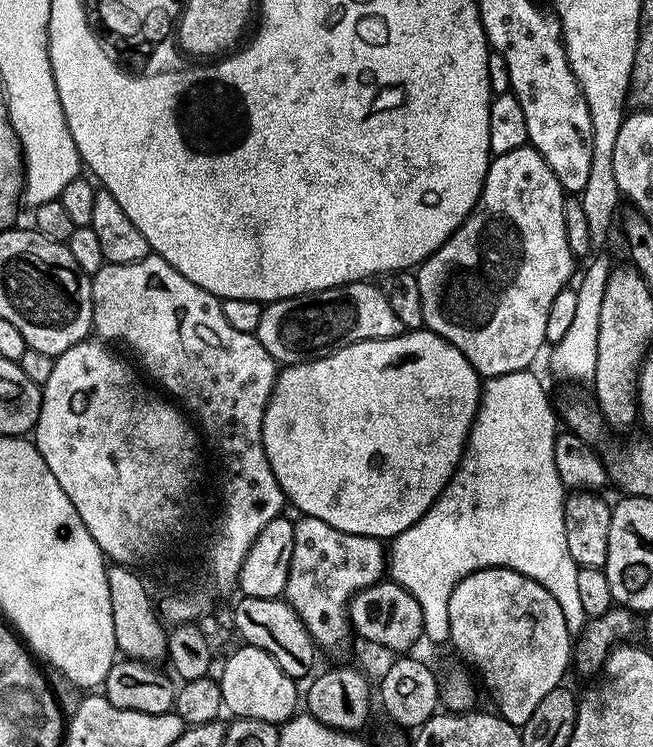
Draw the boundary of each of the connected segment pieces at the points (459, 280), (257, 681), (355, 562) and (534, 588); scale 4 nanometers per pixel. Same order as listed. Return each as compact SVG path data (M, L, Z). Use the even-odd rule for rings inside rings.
M525 146L518 150L510 150L510 154L497 156L489 163L478 202L472 208L472 213L461 222L459 230L433 256L428 257L423 264L419 265L416 277L418 278L418 290L422 290L422 314L427 331L437 332L458 350L462 350L462 354L474 366L474 370L480 373L481 377L501 376L531 369L536 355L540 352L540 347L545 347L546 318L550 318L550 306L554 302L554 298L558 298L561 290L569 287L571 280L568 279L572 276L574 246L568 241L568 222L564 199L566 199L564 187L560 185L554 170L546 162L546 158L542 158L542 154L538 154L536 148Z
M244 644L237 652L232 652L224 660L224 669L220 679L220 689L224 699L224 707L233 717L242 720L261 720L267 724L283 726L298 712L297 681L287 676L266 654L266 650L258 650L258 646ZM297 704L297 708L296 708Z
M304 516L295 521L296 529L294 530L294 558L290 558L290 574L286 578L286 586L284 587L283 599L287 600L289 606L298 614L298 618L302 618L302 622L306 626L306 630L311 634L312 641L316 643L317 649L328 652L340 652L348 644L348 639L353 639L352 622L348 618L348 604L362 590L366 590L370 586L379 584L386 576L386 544L383 540L376 540L373 536L363 536L362 534L346 534L342 530L334 530L334 526L330 526L326 522L322 522L313 516Z
M483 568L464 578L454 588L454 594L450 594L450 644L453 644L480 671L481 677L479 676L479 679L482 684L482 679L484 679L485 686L492 691L493 698L500 703L500 708L498 707L499 715L517 726L523 726L528 721L530 714L534 714L538 702L542 702L542 698L546 698L546 694L550 694L550 690L561 687L563 680L560 679L567 674L568 664L570 668L570 661L574 656L574 636L568 630L568 623L562 614L562 606L558 606L554 594L550 594L550 590L546 590L538 582L534 582L509 568Z

